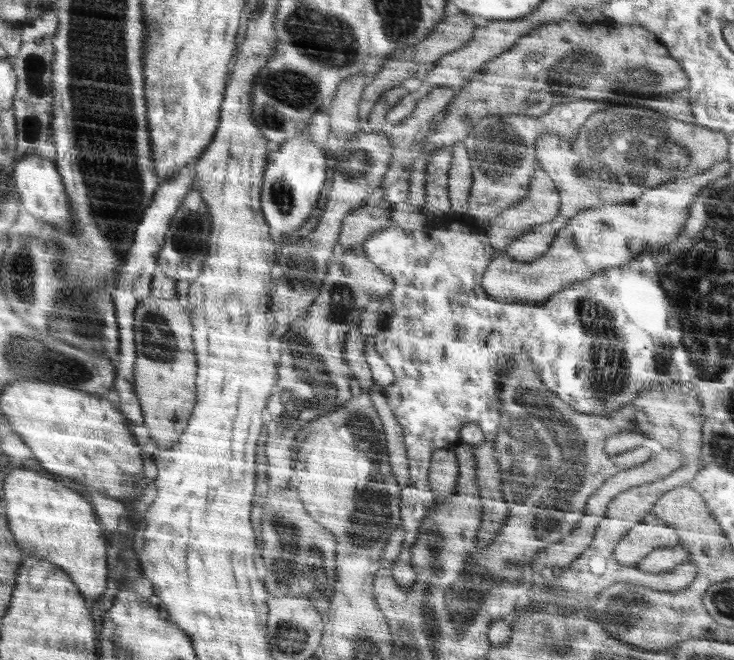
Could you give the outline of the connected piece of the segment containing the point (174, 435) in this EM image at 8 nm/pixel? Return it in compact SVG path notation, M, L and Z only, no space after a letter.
M150 298L146 306L136 308L133 328L138 356L134 366L134 388L141 404L143 422L160 451L177 444L196 404L196 354L190 316L194 314L190 314L186 300Z

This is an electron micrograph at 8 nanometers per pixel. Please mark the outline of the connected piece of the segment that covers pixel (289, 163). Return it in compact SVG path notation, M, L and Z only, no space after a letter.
M305 133L294 135L285 140L280 148L271 151L265 168L262 183L262 210L274 232L294 232L304 220L308 219L314 208L320 190L326 180L324 152Z

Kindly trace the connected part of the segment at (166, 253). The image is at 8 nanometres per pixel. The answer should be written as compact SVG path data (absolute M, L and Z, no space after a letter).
M194 187L186 194L176 214L172 216L168 231L165 234L165 241L160 250L157 261L157 272L162 272L176 280L194 281L201 276L203 265L209 255L211 238L211 224L209 208L200 194L200 190Z

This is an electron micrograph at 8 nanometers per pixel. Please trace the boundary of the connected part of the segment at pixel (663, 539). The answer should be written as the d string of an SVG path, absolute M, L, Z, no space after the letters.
M657 516L646 518L646 522L640 522L618 541L618 558L626 562L626 566L638 564L644 556L648 556L656 548L678 545L678 530Z

